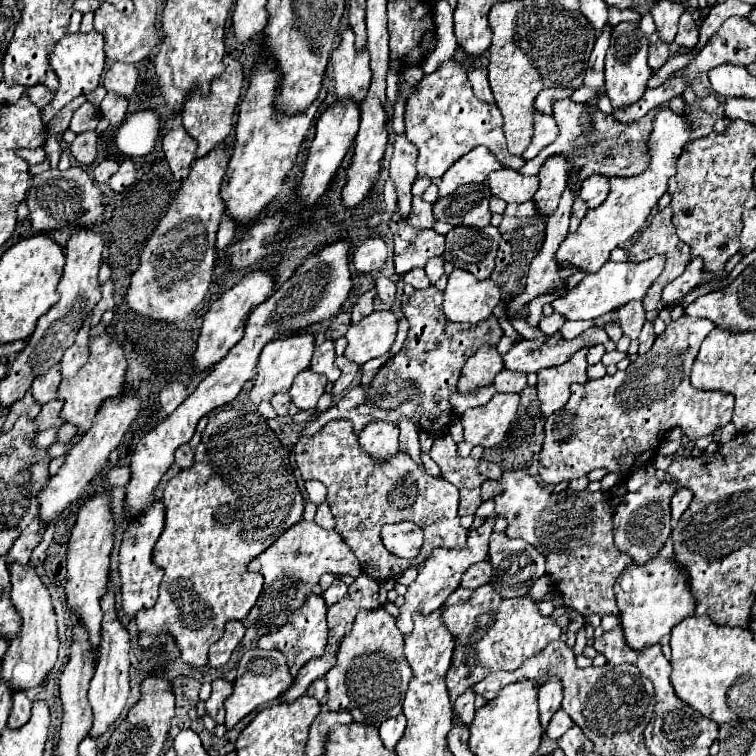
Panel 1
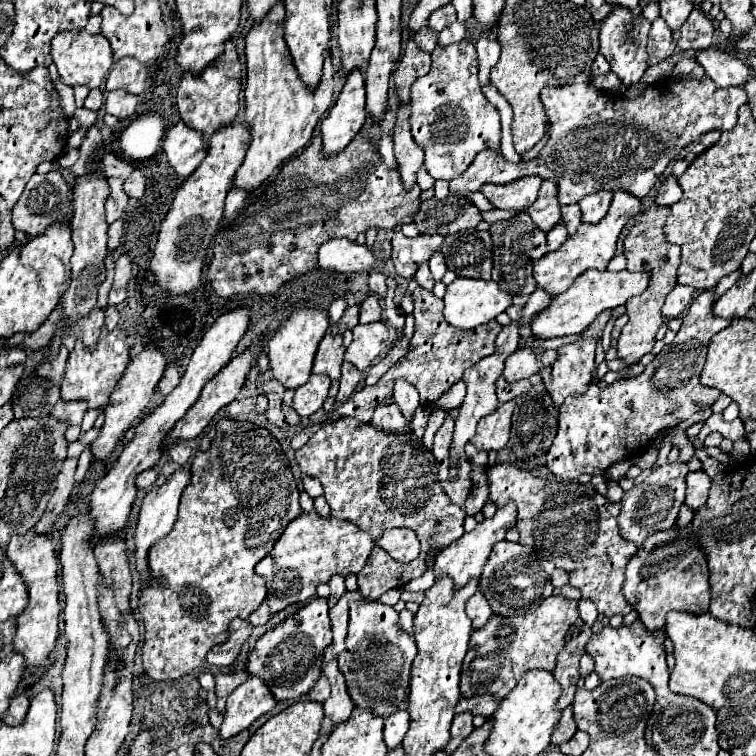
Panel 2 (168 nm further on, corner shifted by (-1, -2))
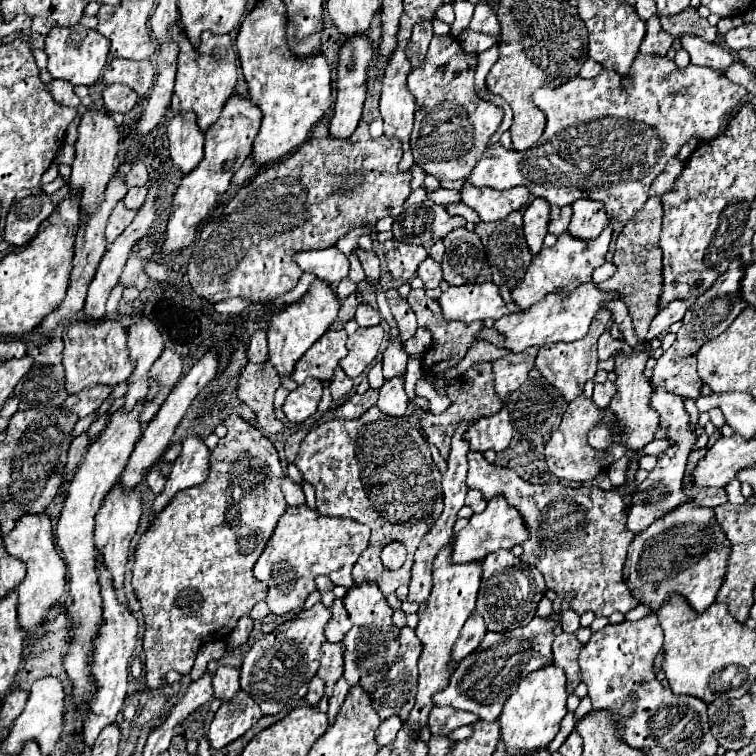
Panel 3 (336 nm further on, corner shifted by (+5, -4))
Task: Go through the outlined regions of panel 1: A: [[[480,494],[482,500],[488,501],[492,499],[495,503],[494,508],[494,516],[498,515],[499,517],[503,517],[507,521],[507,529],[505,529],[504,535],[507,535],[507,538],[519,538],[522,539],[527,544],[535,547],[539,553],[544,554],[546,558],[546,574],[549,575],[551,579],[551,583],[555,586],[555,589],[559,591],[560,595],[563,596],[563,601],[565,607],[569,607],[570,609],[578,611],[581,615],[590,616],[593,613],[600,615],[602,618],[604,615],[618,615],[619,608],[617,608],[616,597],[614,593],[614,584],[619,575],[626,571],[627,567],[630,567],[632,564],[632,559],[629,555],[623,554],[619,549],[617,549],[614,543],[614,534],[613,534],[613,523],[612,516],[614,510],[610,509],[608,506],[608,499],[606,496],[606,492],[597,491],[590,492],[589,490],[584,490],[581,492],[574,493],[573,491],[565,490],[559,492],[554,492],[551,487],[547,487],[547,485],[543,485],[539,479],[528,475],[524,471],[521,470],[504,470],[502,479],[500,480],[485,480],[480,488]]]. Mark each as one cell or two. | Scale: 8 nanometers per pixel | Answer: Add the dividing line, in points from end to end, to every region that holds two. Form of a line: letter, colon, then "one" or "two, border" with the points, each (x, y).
A: one

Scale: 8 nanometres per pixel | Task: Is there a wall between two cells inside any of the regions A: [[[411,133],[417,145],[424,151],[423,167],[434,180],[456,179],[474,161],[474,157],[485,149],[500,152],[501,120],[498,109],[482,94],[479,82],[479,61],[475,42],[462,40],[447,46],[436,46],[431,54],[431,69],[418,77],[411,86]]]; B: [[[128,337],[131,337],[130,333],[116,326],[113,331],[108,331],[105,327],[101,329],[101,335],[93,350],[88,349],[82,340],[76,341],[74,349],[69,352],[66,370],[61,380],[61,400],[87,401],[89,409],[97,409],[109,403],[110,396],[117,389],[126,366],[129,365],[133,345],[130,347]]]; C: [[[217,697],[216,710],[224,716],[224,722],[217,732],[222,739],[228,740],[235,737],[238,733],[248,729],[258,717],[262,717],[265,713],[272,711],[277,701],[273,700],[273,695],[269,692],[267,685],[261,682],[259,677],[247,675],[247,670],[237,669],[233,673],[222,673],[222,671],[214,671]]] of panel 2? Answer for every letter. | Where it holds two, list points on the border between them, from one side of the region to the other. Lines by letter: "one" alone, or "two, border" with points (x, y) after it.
A: one
B: one
C: two, border (248, 675), (225, 700), (223, 714)

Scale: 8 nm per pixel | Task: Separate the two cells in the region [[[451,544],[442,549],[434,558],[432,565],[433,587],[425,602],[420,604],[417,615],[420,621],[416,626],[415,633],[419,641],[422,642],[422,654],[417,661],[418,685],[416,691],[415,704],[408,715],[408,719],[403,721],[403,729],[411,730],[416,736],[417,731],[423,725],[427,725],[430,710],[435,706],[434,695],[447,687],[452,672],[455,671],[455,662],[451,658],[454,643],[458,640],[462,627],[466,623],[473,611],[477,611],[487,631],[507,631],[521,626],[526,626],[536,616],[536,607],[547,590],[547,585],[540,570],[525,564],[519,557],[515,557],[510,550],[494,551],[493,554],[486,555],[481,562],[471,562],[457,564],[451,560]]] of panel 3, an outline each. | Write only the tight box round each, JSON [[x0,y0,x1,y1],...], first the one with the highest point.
[[403,544,483,736],[475,550,547,631]]

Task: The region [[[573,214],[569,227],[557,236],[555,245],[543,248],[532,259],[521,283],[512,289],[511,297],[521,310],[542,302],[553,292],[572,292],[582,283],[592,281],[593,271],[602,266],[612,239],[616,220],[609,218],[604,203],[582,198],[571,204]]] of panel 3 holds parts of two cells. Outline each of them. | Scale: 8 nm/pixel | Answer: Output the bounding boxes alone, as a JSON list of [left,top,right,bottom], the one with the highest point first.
[[567,198,608,241],[511,218,618,309]]

